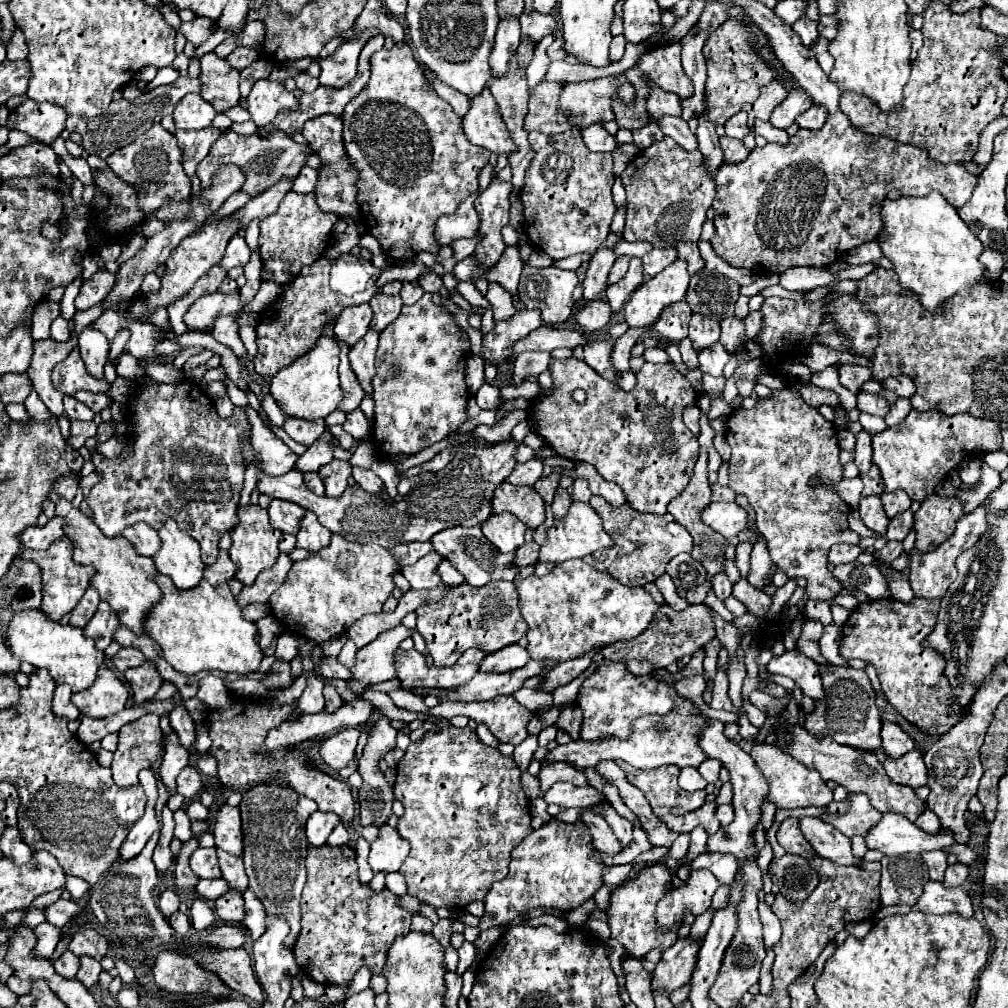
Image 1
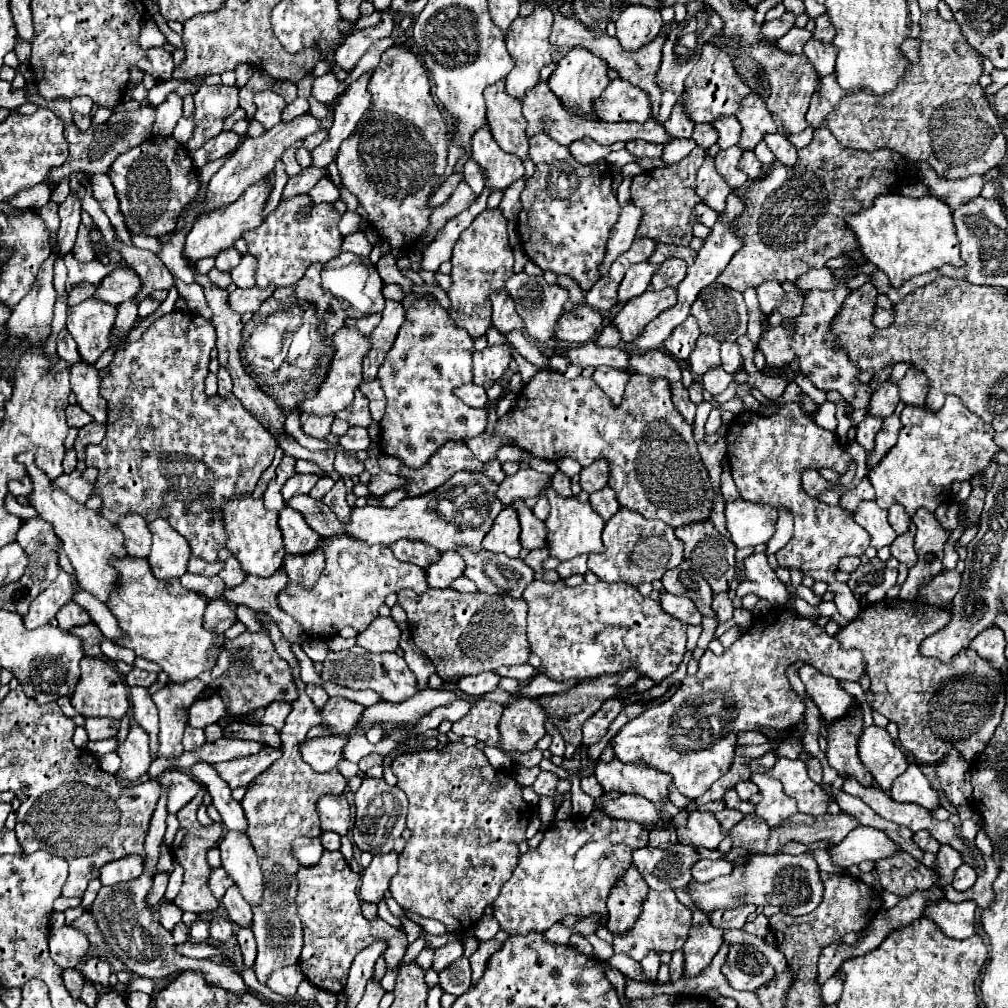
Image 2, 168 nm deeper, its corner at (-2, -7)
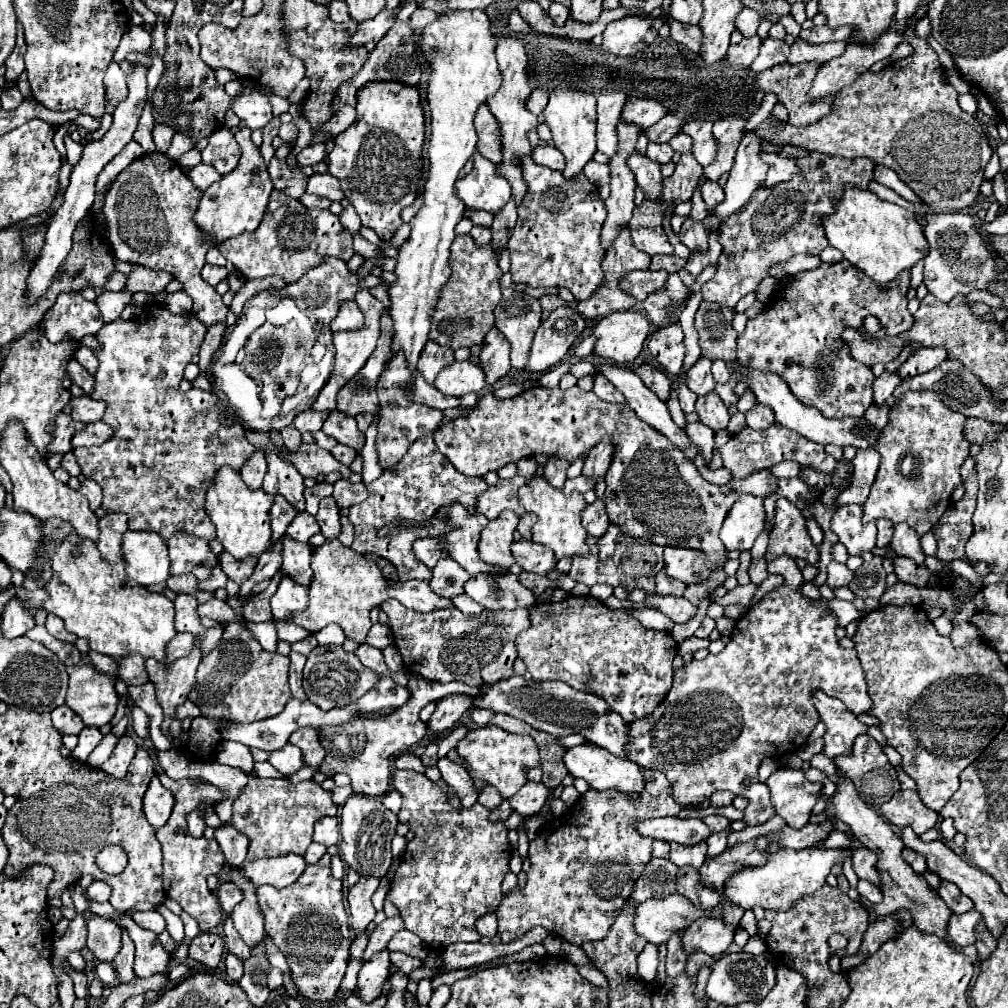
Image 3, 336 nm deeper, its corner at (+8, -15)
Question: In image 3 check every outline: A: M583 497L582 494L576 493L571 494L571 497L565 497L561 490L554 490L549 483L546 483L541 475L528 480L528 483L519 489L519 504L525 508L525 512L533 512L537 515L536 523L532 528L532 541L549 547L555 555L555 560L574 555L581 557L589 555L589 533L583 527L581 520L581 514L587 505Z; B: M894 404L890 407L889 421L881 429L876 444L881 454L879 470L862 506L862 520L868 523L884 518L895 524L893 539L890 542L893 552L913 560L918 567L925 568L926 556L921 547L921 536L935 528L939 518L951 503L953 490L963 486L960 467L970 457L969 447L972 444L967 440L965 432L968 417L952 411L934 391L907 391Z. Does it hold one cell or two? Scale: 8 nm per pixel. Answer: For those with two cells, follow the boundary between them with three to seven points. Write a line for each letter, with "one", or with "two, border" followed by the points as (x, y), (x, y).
A: one
B: two, border (895, 524), (905, 521), (920, 536)

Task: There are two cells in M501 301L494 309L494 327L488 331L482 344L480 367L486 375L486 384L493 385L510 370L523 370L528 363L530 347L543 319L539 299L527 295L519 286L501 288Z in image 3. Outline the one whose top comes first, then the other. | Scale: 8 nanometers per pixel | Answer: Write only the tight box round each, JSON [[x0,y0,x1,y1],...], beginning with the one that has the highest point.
[[494,286,543,370],[480,327,512,385]]

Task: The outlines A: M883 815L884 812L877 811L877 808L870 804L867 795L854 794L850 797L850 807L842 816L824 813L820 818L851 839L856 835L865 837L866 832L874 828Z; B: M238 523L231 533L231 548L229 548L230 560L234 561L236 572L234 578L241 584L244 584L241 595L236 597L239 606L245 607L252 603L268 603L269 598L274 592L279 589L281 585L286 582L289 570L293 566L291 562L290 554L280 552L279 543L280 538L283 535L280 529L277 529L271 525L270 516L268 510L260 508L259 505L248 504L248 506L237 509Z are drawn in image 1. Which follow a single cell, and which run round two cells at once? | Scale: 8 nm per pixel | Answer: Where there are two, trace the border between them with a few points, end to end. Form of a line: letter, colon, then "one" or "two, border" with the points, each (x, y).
A: one
B: two, border (280, 552), (270, 567), (266, 568), (253, 583), (244, 586)

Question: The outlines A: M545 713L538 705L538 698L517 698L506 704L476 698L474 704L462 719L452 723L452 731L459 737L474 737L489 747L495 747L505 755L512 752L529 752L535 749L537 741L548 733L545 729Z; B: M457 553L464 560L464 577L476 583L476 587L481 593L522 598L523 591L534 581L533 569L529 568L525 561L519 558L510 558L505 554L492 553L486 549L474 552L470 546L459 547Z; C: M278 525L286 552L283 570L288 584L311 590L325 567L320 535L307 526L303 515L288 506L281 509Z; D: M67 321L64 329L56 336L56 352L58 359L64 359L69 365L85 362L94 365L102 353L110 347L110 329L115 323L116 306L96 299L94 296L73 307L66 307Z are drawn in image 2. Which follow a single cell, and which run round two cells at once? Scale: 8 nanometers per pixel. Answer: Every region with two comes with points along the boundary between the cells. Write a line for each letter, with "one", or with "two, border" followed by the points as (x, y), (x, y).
A: two, border (504, 704), (497, 725), (500, 734), (498, 746)
B: one
C: two, border (319, 544), (314, 550), (305, 554), (286, 554)
D: two, border (64, 327), (74, 340), (82, 361)

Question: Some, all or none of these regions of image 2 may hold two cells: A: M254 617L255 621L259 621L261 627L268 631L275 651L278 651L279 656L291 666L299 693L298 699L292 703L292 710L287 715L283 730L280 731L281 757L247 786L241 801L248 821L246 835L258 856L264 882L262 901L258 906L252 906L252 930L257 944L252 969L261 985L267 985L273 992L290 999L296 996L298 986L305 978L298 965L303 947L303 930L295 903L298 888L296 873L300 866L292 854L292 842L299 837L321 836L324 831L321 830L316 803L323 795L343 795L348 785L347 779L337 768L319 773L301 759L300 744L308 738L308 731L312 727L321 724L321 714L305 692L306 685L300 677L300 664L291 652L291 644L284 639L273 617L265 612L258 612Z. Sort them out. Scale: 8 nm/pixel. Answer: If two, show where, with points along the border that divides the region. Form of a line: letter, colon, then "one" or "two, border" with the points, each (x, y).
A: two, border (297, 963), (277, 968), (266, 979), (267, 984)

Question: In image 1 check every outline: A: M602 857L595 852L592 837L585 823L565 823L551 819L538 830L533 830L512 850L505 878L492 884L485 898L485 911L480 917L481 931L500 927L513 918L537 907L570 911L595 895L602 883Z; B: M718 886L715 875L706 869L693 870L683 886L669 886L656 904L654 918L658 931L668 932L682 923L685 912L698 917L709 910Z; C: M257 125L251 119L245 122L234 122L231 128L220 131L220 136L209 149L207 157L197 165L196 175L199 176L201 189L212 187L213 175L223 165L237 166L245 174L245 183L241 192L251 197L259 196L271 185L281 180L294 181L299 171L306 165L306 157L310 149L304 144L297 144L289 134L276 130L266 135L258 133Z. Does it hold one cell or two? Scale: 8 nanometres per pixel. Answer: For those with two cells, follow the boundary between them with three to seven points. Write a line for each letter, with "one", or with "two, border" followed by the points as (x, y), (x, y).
A: one
B: one
C: two, border (231, 128), (244, 135), (257, 131)

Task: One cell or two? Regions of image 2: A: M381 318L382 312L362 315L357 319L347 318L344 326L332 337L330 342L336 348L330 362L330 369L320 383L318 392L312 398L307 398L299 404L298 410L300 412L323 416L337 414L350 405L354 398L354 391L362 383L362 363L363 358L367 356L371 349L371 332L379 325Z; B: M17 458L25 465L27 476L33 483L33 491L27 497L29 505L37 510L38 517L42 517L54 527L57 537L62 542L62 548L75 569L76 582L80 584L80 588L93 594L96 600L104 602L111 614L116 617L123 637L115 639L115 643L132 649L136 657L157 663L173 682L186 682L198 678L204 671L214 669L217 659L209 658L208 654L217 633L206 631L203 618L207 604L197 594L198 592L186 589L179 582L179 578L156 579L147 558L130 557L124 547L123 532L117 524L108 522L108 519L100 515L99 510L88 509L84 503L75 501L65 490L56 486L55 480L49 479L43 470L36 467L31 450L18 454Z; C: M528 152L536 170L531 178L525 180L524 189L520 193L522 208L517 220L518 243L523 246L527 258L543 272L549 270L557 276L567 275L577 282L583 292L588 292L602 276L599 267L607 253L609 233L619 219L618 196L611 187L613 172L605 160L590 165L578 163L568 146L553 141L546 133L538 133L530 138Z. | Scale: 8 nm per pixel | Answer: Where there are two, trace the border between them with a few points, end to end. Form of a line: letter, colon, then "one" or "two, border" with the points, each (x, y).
A: two, border (344, 326), (354, 327), (369, 336)
B: two, border (127, 555), (113, 557), (109, 561), (116, 571), (116, 580), (106, 602)
C: one

